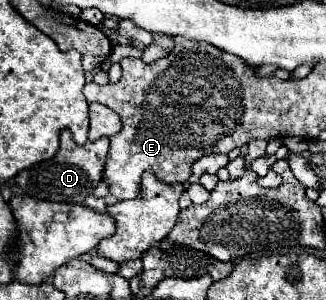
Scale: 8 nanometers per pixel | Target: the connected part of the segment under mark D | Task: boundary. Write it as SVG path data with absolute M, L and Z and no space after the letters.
M69 129L61 131L61 147L57 155L49 161L37 163L17 175L17 185L23 189L25 195L47 199L47 201L61 201L61 203L83 203L87 195L93 193L97 183L103 175L103 165L109 153L109 139L101 137L97 141L87 141L85 145L77 145Z

